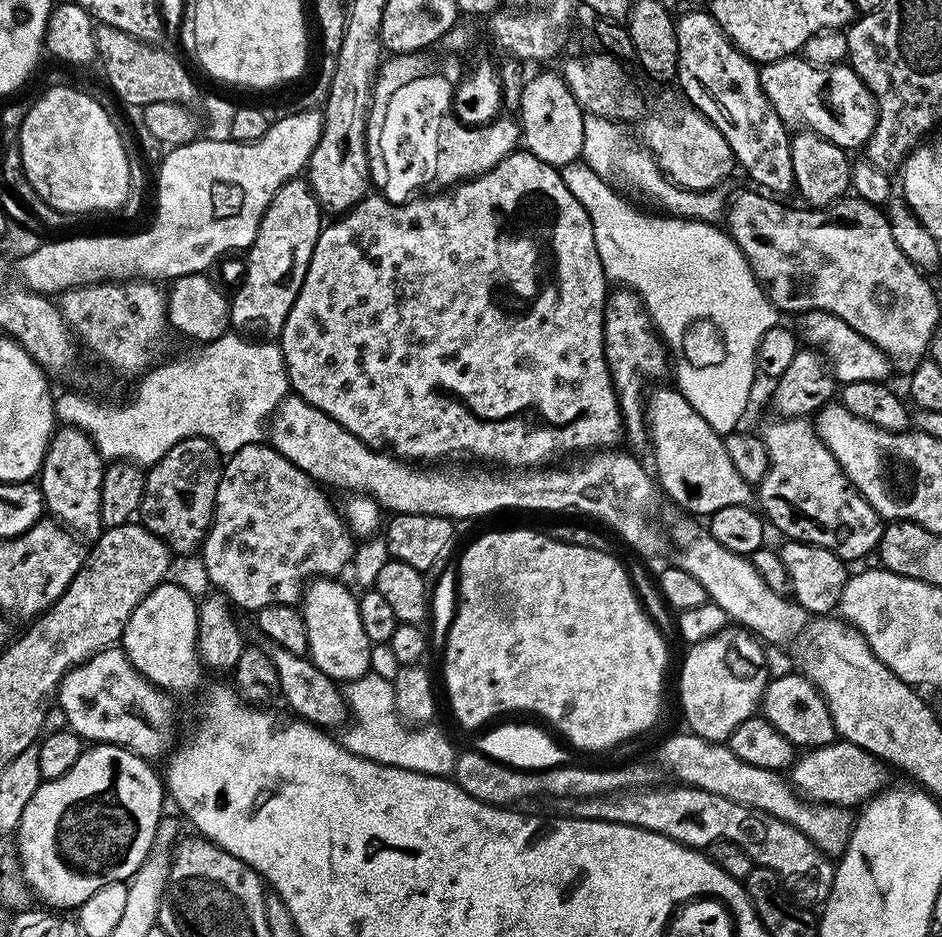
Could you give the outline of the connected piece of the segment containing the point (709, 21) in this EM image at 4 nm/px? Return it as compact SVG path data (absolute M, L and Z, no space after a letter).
M707 10L688 12L684 17L679 17L676 20L676 33L678 70L675 83L680 84L684 91L683 99L691 107L711 114L712 123L723 130L730 150L736 155L737 165L741 169L744 167L745 174L756 183L753 185L772 194L791 193L795 180L794 166L790 162L790 132L762 90L760 68L756 61L733 46Z

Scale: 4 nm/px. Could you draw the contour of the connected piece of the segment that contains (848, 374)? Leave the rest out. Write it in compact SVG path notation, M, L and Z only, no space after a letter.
M805 312L799 317L800 328L798 327L798 336L801 341L804 340L809 349L820 353L826 361L833 377L841 385L850 382L877 382L887 381L890 373L890 361L884 352L878 350L865 336L858 334L842 318L838 318L829 312Z

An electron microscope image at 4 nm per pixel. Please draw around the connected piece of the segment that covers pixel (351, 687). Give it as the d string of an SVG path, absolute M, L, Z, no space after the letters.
M371 670L360 679L347 681L342 688L348 704L350 723L340 736L348 752L382 765L398 766L431 776L449 777L455 771L457 751L434 724L406 725L395 710L393 681L381 678Z

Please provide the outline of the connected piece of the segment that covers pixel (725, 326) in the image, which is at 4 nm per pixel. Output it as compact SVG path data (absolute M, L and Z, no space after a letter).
M583 162L565 164L562 169L562 175L566 182L566 190L570 190L570 194L574 194L574 198L578 198L578 202L582 202L582 206L590 218L590 226L594 230L594 246L598 250L598 258L602 258L604 275L608 277L613 285L623 286L639 296L640 301L644 303L644 309L648 312L652 323L655 324L657 332L660 333L660 339L664 341L670 353L671 363L674 365L674 376L676 372L675 387L684 395L686 402L690 402L690 406L694 406L694 410L698 410L698 414L702 414L702 418L706 418L706 422L710 422L710 426L715 432L727 434L737 431L741 427L740 419L743 418L744 411L748 408L748 399L752 396L752 387L755 386L756 380L758 381L758 369L756 366L758 342L762 342L762 334L766 334L766 330L777 327L778 320L776 320L776 316L778 317L778 309L768 301L764 288L756 280L756 275L750 270L750 266L736 241L728 235L723 227L717 226L712 222L685 220L671 214L651 216L648 212L639 212L634 205L627 204L608 185L611 183L605 177L600 176L594 170L590 170L590 166Z

